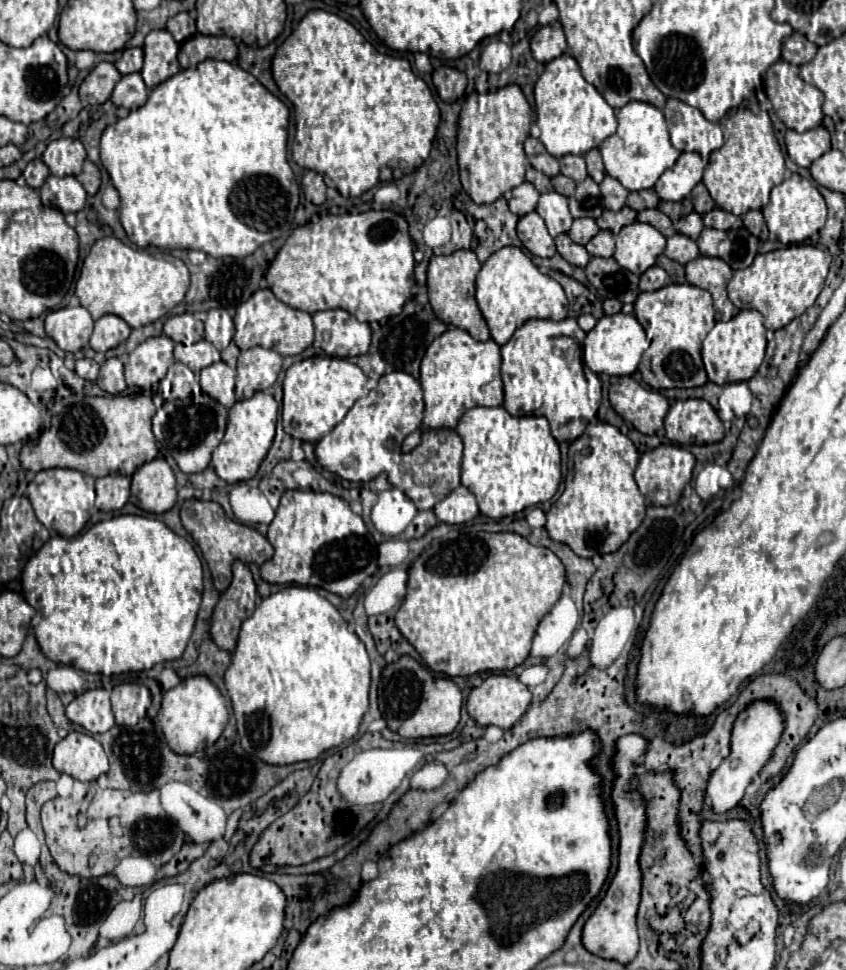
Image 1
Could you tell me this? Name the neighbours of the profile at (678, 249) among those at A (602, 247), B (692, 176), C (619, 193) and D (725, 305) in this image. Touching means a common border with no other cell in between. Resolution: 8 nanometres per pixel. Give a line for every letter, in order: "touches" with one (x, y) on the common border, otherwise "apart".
A: apart
B: apart
C: apart
D: touches (692, 259)

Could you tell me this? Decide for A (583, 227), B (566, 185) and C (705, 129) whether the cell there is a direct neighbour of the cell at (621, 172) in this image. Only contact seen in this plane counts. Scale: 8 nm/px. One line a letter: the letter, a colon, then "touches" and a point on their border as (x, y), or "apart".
A: apart
B: apart
C: touches (668, 132)

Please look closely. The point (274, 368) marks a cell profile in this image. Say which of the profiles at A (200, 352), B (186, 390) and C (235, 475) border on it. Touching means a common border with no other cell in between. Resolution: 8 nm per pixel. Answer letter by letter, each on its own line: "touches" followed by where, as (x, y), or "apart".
A: apart
B: apart
C: touches (253, 394)

